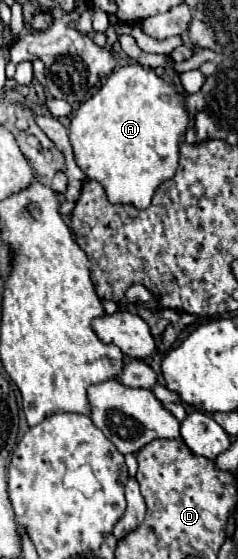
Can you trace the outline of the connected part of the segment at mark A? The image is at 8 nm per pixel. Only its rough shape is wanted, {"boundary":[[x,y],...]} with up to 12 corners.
{"boundary":[[155,70],[111,72],[69,124],[109,202],[147,208],[187,128]]}

